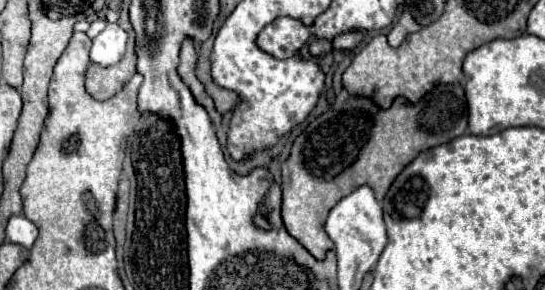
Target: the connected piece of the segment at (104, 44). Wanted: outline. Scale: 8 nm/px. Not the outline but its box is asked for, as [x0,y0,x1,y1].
[91,22,127,66]

